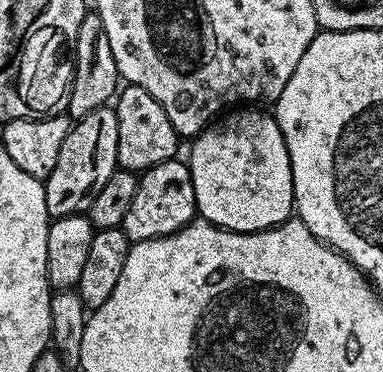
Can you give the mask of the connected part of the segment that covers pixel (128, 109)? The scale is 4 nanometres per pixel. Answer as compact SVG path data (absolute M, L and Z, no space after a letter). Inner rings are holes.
M126 84L116 94L115 108L119 123L117 163L120 168L144 171L178 156L179 138L175 127L171 127L171 119L167 119L167 111L163 111L157 100L147 91L143 91L143 87Z

